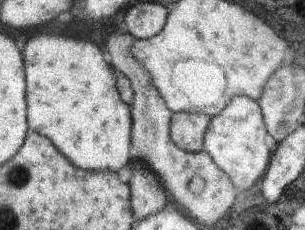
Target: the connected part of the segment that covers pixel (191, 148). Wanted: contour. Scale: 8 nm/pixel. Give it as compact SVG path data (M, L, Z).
M175 113L171 120L170 136L173 143L184 152L204 151L204 137L212 118L194 113Z

